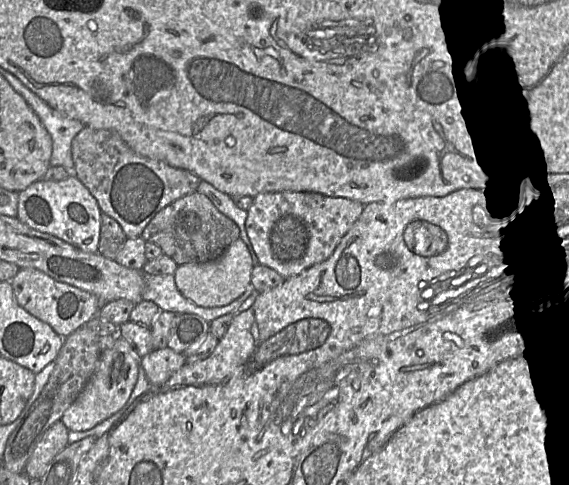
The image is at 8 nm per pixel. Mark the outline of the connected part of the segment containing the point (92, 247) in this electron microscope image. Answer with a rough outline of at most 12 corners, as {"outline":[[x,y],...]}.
{"outline":[[76,175],[18,194],[16,217],[98,252],[102,211]]}

